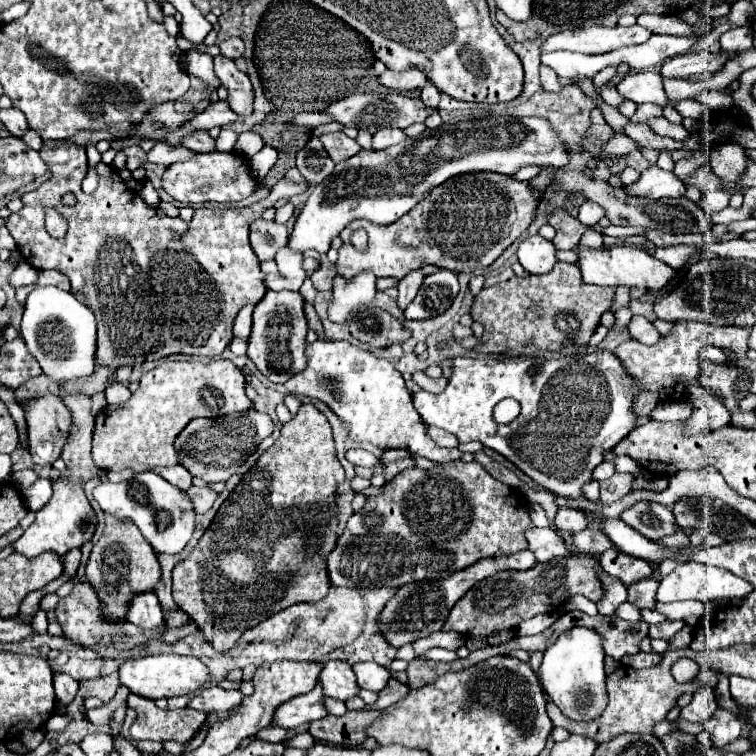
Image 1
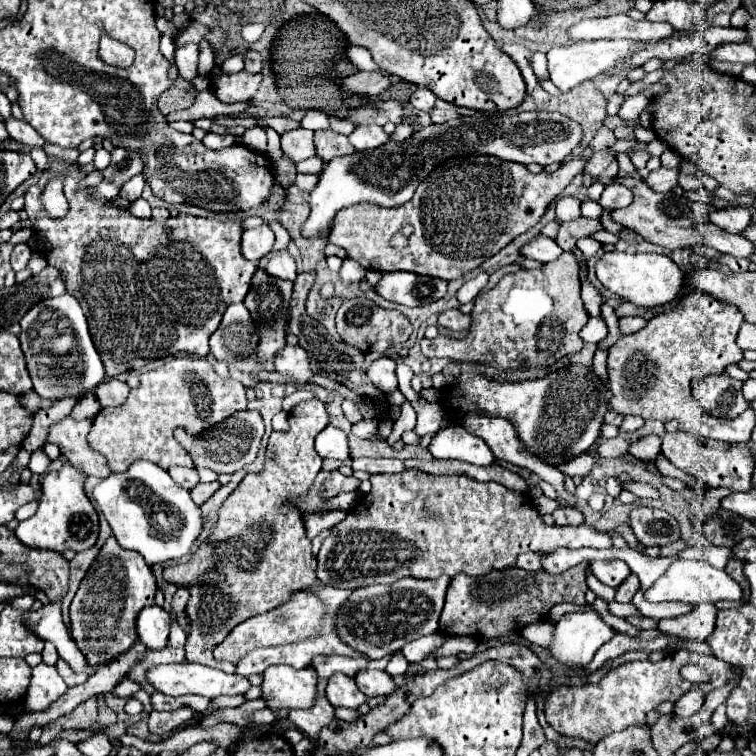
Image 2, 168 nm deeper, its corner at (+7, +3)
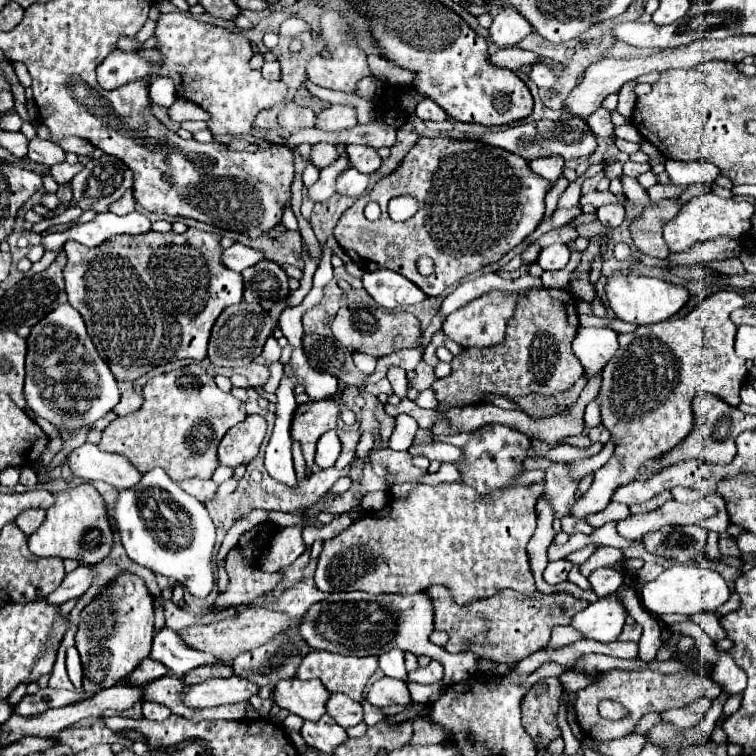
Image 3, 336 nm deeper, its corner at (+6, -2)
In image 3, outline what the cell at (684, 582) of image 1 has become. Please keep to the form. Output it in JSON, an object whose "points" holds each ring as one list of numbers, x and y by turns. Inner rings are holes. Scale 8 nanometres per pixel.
{"points":[[674,564,670,568,666,568,656,580,648,582,646,588,642,586,640,590,642,594,642,604,648,612,652,614,700,614,706,610,716,610,718,606,722,606,728,596,730,596,730,588,726,584,726,580,704,566,696,566,696,564]]}

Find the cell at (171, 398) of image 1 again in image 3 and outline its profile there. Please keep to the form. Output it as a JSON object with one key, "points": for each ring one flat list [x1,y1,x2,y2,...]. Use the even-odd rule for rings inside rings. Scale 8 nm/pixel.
{"points":[[190,364,180,370,152,376,144,386,144,398,146,398,144,406,138,412,130,416,118,416,114,422,106,426,98,448,104,452,116,452,126,456,142,474,150,472,150,468,162,468,174,482,182,482,188,478,202,478,202,480,212,478,214,470,218,468,220,440,232,426,236,426,246,418,244,402,240,402,228,392,222,392,216,386,214,378,208,376,200,364]]}

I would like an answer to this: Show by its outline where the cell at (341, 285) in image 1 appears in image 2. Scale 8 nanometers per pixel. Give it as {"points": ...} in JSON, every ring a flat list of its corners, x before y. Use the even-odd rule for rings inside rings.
{"points":[[343,259,343,265,341,265,341,271,339,271,339,279,343,283,359,283,363,277,365,277,365,269,353,261,353,259]]}

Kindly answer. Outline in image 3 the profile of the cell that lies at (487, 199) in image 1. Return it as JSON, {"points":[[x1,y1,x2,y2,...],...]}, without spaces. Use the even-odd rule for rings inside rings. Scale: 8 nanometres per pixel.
{"points":[[448,136,438,138,420,138,416,146,404,156,400,166,380,178,374,188,358,198,338,220,334,228,334,236,338,244,346,250,346,254,364,270,380,270,388,268,402,276,406,276,410,282,414,282,418,288,426,292,426,296,440,296,448,286,460,282,464,276,480,270,482,266,498,262,506,252,510,252,514,246,518,246,530,232,536,230,540,220,544,218,544,196,548,192,548,182,544,178,534,176,528,162,518,156,510,154,508,150,498,150,496,146,486,146,482,142,474,140,454,140],[400,194,412,194,418,198,418,212,406,222,394,222,388,216,388,200,392,196],[374,200,380,204,382,216,376,222,366,220,364,206],[396,244,400,250,398,258,390,258,386,254,386,246],[418,256,430,256,434,260,434,272,430,276,422,276,416,270,416,258]]}

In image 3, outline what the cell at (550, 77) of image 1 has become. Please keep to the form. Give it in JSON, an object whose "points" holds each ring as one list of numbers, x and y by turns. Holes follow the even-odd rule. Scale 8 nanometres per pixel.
{"points":[[504,48,504,50,498,50,496,54,490,56,490,64,508,68,508,70,518,70,520,66,534,64,536,58,538,56,534,52,526,52,522,48]]}

